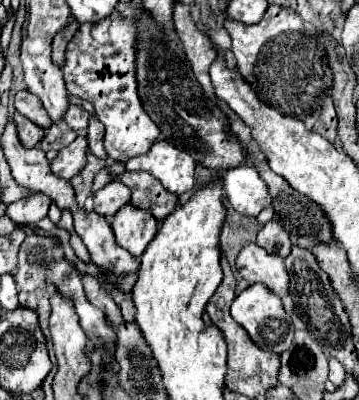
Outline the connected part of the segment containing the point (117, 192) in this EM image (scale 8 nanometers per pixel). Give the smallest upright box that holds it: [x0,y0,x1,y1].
[94,181,130,217]

